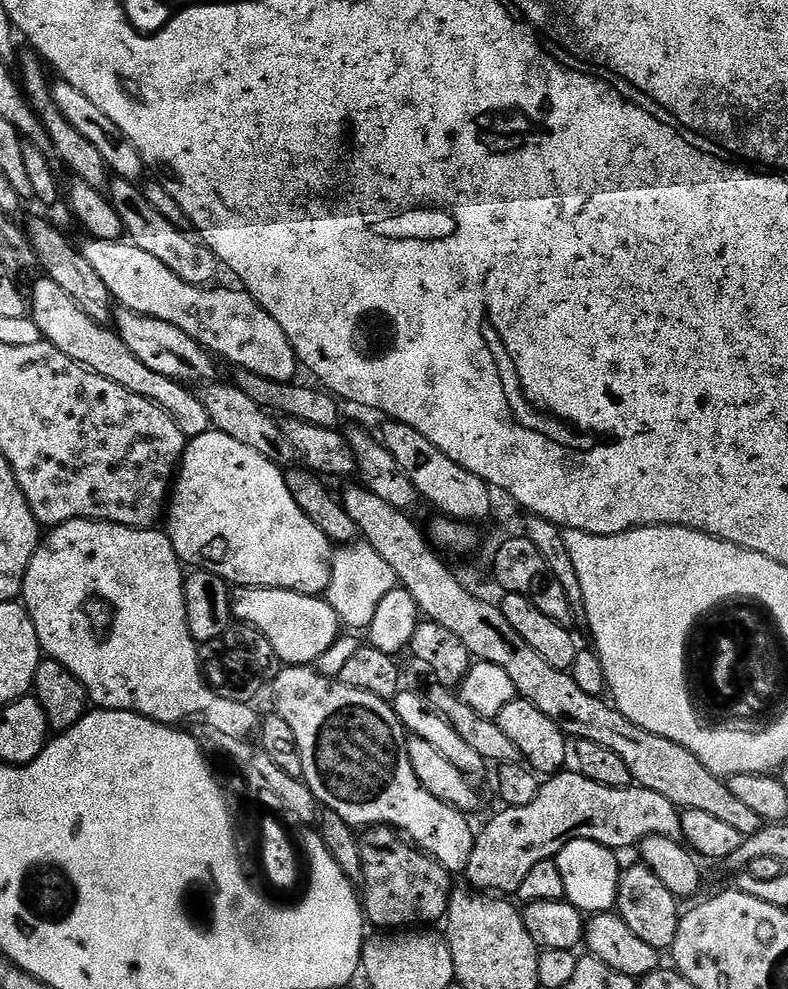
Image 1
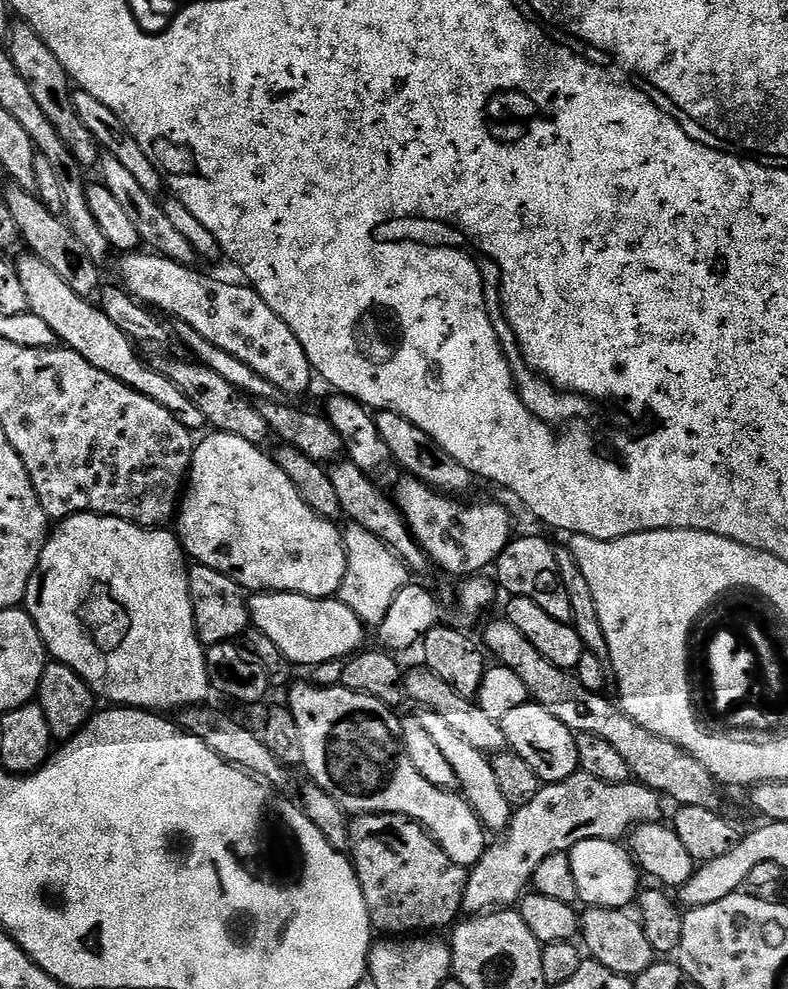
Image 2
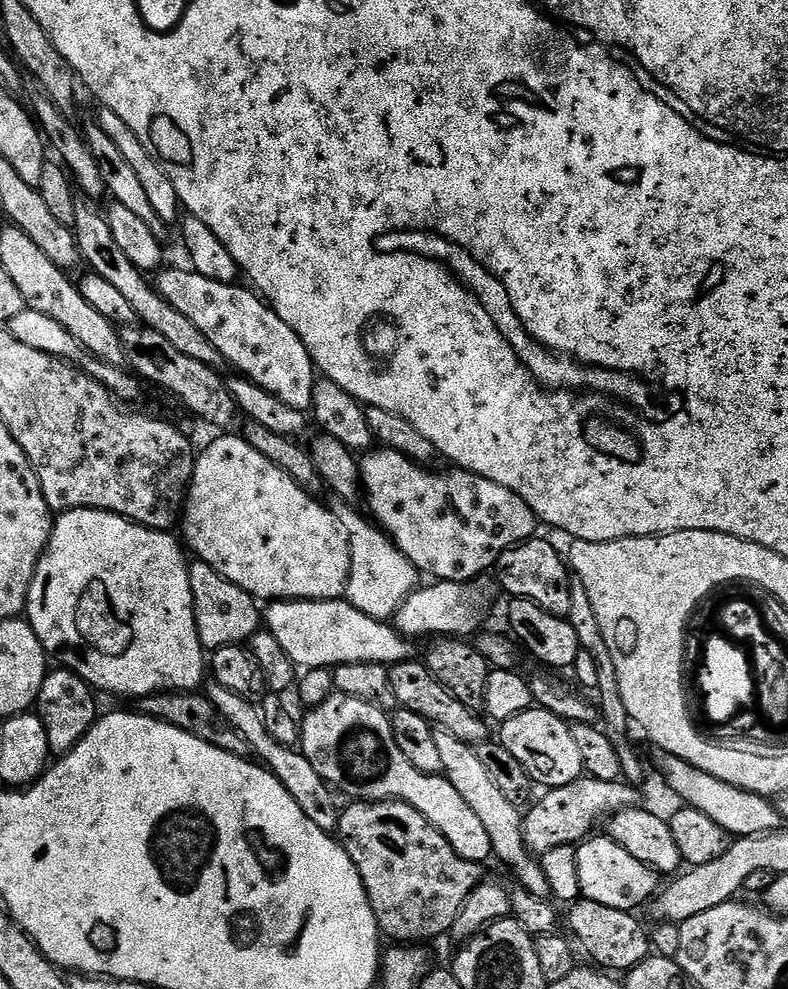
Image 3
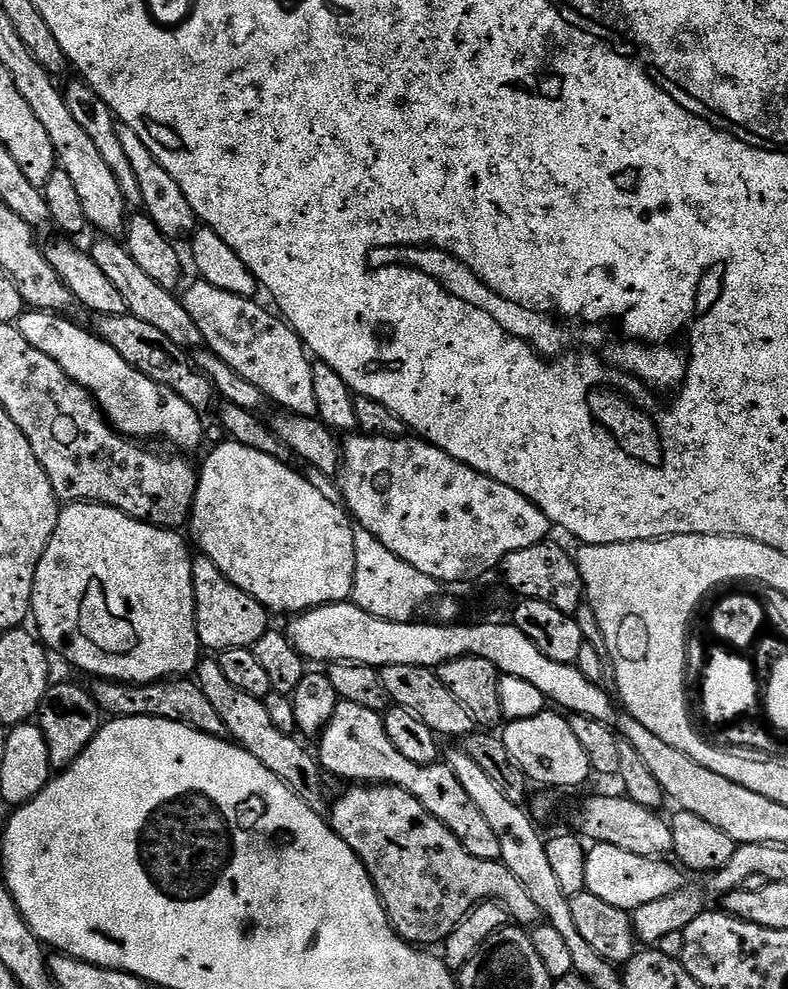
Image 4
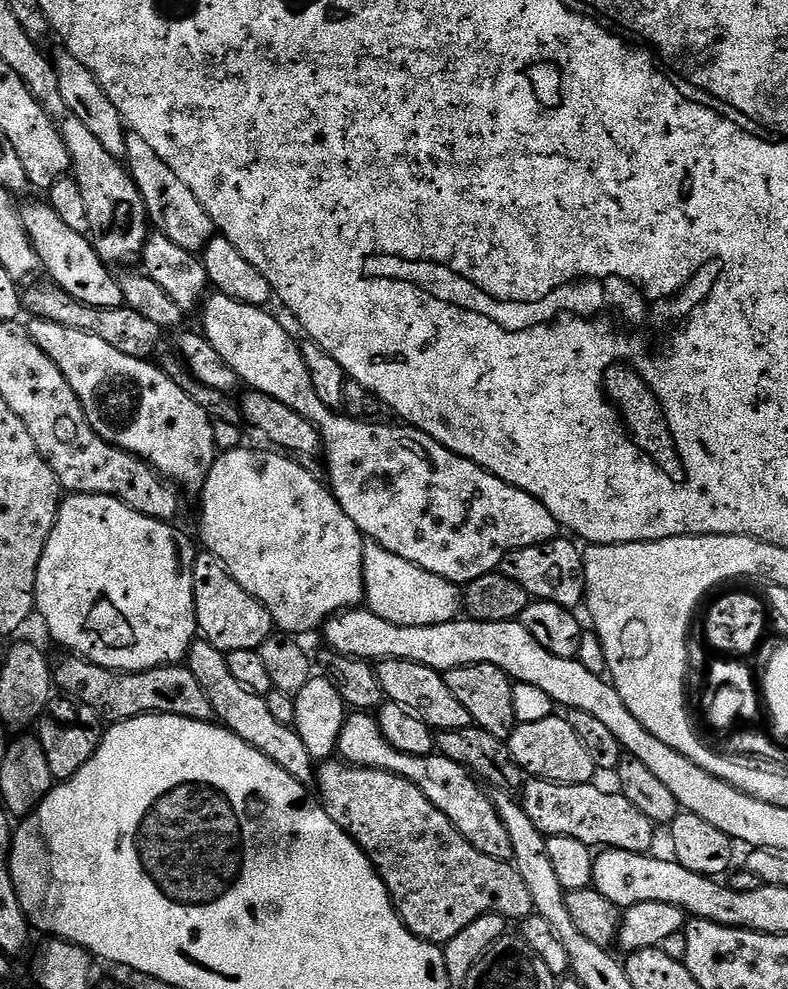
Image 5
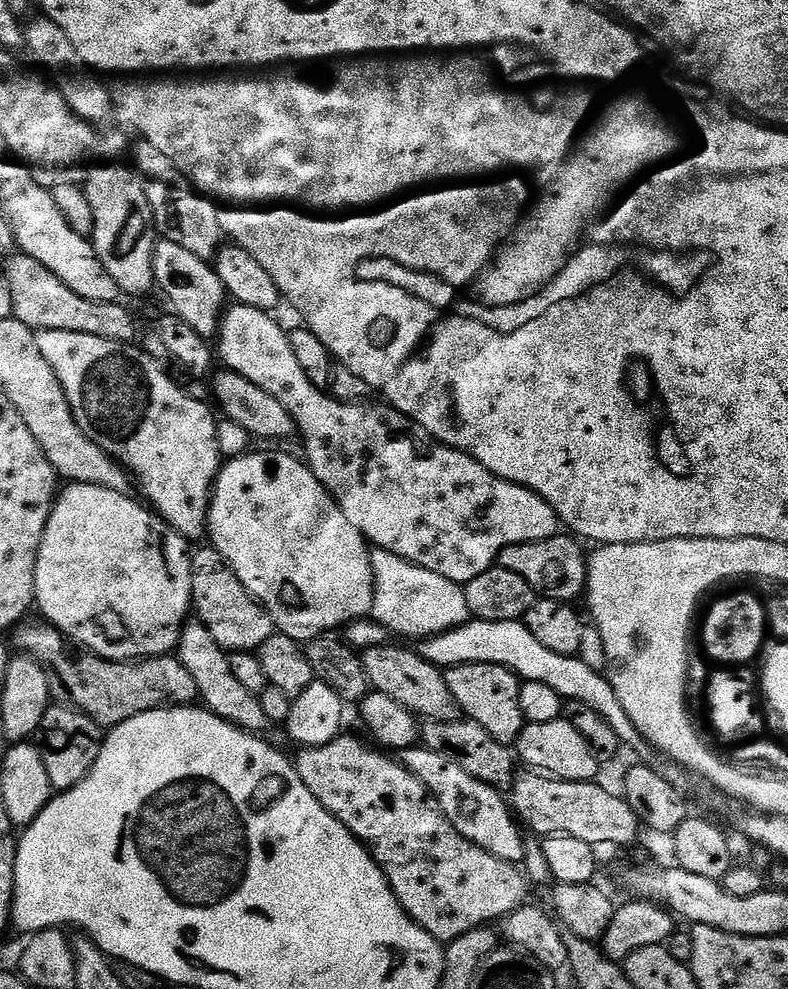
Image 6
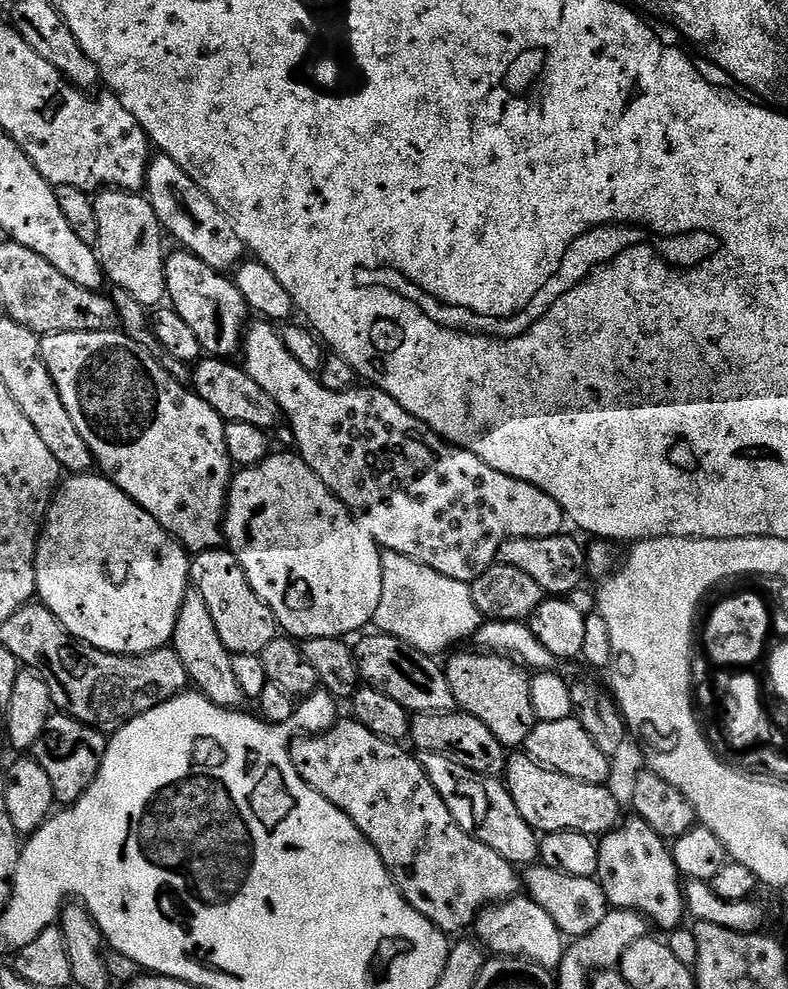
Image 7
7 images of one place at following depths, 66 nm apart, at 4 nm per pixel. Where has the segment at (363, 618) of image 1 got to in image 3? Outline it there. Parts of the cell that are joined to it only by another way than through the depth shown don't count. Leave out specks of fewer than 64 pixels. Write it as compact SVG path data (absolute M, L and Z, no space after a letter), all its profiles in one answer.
M336 502L331 510L346 526L350 538L350 578L346 599L362 614L370 614L375 620L391 621L396 612L407 600L407 596L416 591L421 583L422 574L408 561L406 554L396 548L396 544L387 532L381 530L363 511L355 512L353 505Z

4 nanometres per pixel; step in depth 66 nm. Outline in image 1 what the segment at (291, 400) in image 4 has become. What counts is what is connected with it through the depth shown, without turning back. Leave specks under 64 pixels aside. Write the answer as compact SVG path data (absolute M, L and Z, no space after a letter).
M85 239L85 244L82 244L82 251L86 262L90 262L90 266L94 266L94 270L98 270L98 275L102 277L102 282L106 282L106 286L110 290L113 301L121 308L129 308L138 314L146 314L150 318L162 318L162 322L170 322L170 326L178 326L178 330L182 330L186 334L190 334L190 338L194 338L203 346L206 351L211 352L213 357L219 358L221 361L229 360L232 366L236 368L245 368L254 374L258 374L267 380L277 380L279 384L287 384L293 379L292 376L298 369L298 361L296 352L290 346L290 338L286 338L282 326L278 326L278 322L274 322L274 318L270 318L270 314L266 314L266 310L262 310L259 302L252 297L248 292L236 288L216 288L217 286L201 286L191 284L190 282L182 282L182 278L178 278L178 274L174 274L174 270L170 270L170 266L165 266L163 262L158 262L158 258L154 258L154 254L146 254L146 250L142 250L139 246L131 242L121 242L120 240L93 240Z

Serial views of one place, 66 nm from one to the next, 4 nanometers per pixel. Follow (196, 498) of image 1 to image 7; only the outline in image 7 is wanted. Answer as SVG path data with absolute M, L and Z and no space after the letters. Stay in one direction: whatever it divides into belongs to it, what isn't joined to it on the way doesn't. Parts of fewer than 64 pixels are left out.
M289 450L289 452L280 452L280 453L278 453L278 454L277 454L277 456L276 456L276 453L275 453L275 454L270 454L270 455L268 455L268 457L266 457L266 459L264 459L264 461L262 461L262 462L261 462L261 463L260 463L260 464L255 464L255 465L254 465L254 466L253 466L253 468L240 468L240 469L239 469L239 471L237 471L237 472L236 472L236 473L235 473L235 475L233 475L233 477L232 477L232 487L231 487L231 488L229 488L229 489L228 489L228 507L227 507L227 509L226 509L226 513L225 513L225 515L224 515L224 539L225 539L225 541L226 541L226 547L227 547L227 549L228 549L228 551L229 551L229 552L232 552L232 553L233 553L233 554L234 554L234 558L238 558L238 562L239 562L239 563L240 563L240 565L241 565L241 566L242 566L242 570L246 570L246 578L250 578L250 586L254 586L254 594L258 594L258 598L262 598L262 602L266 602L266 603L267 603L267 604L268 604L268 605L269 605L269 606L270 606L270 610L271 610L271 611L272 611L272 613L274 613L274 614L275 614L275 615L276 615L276 623L277 623L277 625L279 625L279 627L280 627L280 628L281 628L281 629L283 629L283 631L284 631L284 632L285 632L285 633L287 633L287 635L288 635L288 636L289 636L289 637L292 637L292 638L295 638L295 639L296 639L296 640L297 640L297 641L300 641L300 642L303 642L303 641L306 641L306 640L309 640L309 639L310 639L310 638L330 638L330 637L331 637L331 636L335 636L335 637L337 637L337 638L348 638L348 637L351 637L351 635L350 635L350 634L351 634L351 632L356 632L356 631L357 631L357 632L356 632L356 633L359 633L359 632L360 632L360 631L361 631L361 630L364 630L364 629L360 629L360 630L359 630L359 628L364 628L364 627L366 627L366 626L367 626L367 624L369 624L369 625L371 625L371 624L372 624L372 623L373 623L373 621L375 621L375 619L376 619L376 611L377 611L377 610L378 610L378 602L382 602L382 562L381 562L381 561L380 561L380 554L381 554L381 551L382 551L382 549L381 549L381 547L380 547L380 545L379 545L379 544L376 544L376 543L375 543L375 542L374 542L374 538L370 538L370 534L366 534L366 530L362 530L362 526L358 526L358 525L357 525L357 524L356 524L356 521L355 521L355 520L353 520L353 519L352 519L352 517L351 517L351 516L349 516L349 515L348 515L348 507L347 507L347 506L346 506L346 505L345 505L345 504L343 504L343 502L341 502L341 501L340 501L340 499L339 499L339 498L338 498L338 497L337 497L337 496L335 496L335 494L334 494L334 493L332 493L332 491L331 491L331 490L330 490L330 489L328 489L328 487L326 487L326 486L325 486L325 485L324 485L324 483L323 483L323 482L322 482L322 478L318 478L318 474L314 474L314 470L310 470L310 466L306 466L306 462L305 462L305 461L304 461L304 460L303 460L303 459L302 459L302 457L301 457L301 456L300 456L300 455L298 455L298 454L297 454L297 453L296 453L296 452L295 452L295 451L292 451L292 450Z

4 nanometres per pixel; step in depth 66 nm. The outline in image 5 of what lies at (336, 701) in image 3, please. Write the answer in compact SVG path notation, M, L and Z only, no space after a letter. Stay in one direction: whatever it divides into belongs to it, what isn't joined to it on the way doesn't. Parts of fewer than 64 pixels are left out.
M364 710L353 711L345 720L339 737L338 756L360 768L386 770L414 782L414 786L418 786L418 790L422 790L422 794L426 794L426 798L430 798L430 802L434 802L434 806L438 806L438 810L442 810L442 814L446 814L446 818L454 822L454 826L460 831L462 838L470 842L470 846L482 850L482 854L490 854L490 858L511 861L510 834L506 834L506 826L502 826L502 818L496 812L493 797L458 762L439 754L415 756L402 754L402 750L394 750L394 746L390 746L390 742L382 738L382 730L375 715Z

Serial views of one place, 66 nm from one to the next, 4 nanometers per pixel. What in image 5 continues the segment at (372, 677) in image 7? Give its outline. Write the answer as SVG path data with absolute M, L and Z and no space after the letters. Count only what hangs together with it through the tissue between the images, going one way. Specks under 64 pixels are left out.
M381 660L375 665L375 670L385 697L391 703L406 706L406 710L418 714L429 728L436 732L449 732L473 727L470 713L463 708L462 702L458 702L458 698L454 698L454 694L450 694L450 686L446 686L443 675L430 670L430 666L405 660Z

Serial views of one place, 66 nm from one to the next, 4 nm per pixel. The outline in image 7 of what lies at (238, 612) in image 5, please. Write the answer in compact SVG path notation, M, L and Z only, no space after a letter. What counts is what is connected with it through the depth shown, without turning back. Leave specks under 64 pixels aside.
M227 547L195 553L190 560L190 584L206 602L206 607L214 618L214 626L218 629L218 638L222 638L222 646L226 646L226 650L233 656L259 656L278 634L276 615L266 602L262 602L262 598L258 598L258 594L254 594L254 586L250 586L246 570L242 570L238 558L234 558Z

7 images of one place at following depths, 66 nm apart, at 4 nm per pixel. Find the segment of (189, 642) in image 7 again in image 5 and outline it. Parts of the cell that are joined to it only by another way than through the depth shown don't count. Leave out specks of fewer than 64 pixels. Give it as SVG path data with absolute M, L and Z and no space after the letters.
M197 638L192 642L192 649L188 651L186 667L190 674L202 686L202 691L206 693L206 698L210 698L212 715L223 727L228 728L242 742L254 746L270 762L278 762L286 774L290 774L299 784L311 785L314 780L314 759L312 758L302 738L296 733L293 725L278 722L277 718L270 712L269 701L258 694L250 694L246 686L241 686L230 674L230 666L226 666L225 653L219 652L214 646L210 646L202 638Z

